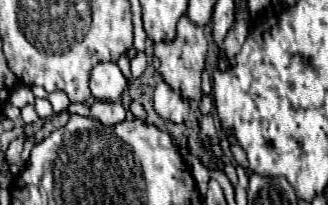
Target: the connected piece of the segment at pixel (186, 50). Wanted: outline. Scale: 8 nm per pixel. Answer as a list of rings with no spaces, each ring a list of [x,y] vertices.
[[[181,16],[177,22],[177,38],[171,42],[169,48],[153,48],[153,56],[161,60],[159,72],[163,74],[163,80],[167,84],[177,88],[187,100],[201,100],[201,72],[205,68],[207,56],[207,38],[203,26],[197,26],[187,16]]]

